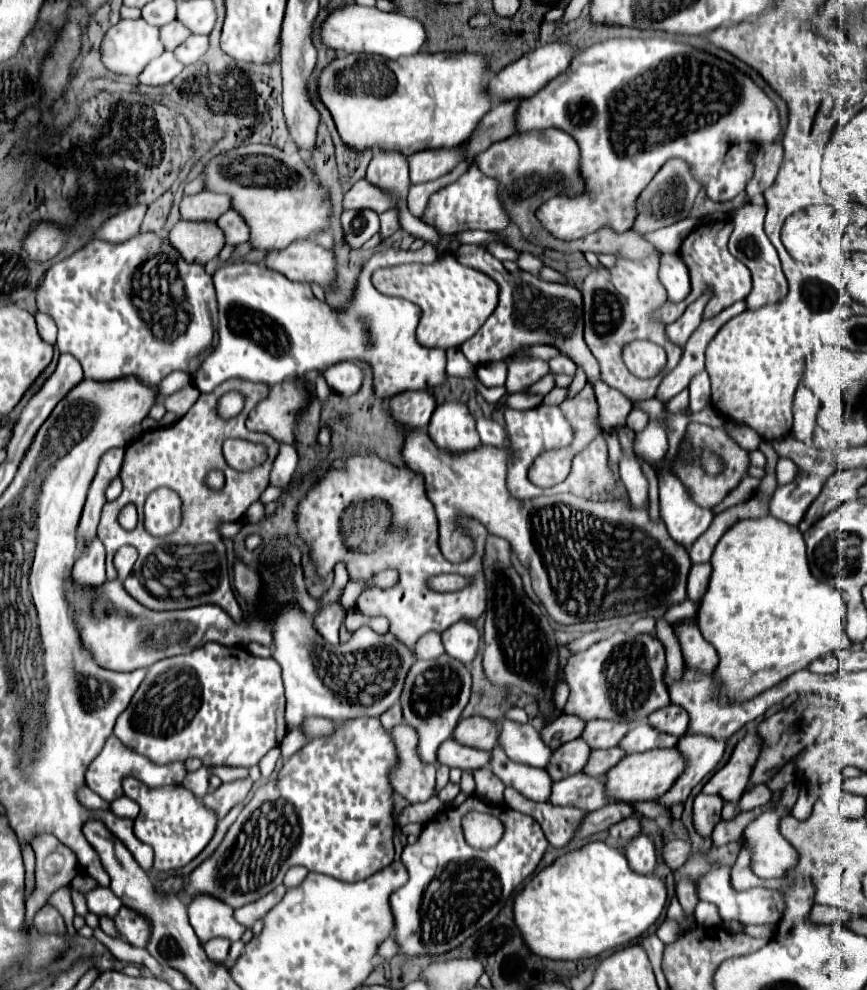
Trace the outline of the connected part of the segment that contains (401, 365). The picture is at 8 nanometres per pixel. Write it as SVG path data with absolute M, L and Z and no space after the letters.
M426 243L420 251L402 251L402 249L382 249L374 253L368 263L362 267L360 277L356 281L354 297L348 301L344 309L332 309L326 301L320 301L314 297L310 285L306 283L292 283L284 275L260 267L256 263L230 263L220 267L214 273L214 287L218 295L218 345L206 355L204 363L200 365L196 373L196 387L202 393L214 391L220 383L232 377L248 379L254 383L264 385L276 385L288 379L298 379L304 373L326 369L330 365L342 363L342 361L366 361L372 367L374 375L374 395L380 399L394 397L404 391L432 391L448 379L446 375L446 351L440 349L428 349L418 345L416 341L416 325L420 321L420 307L414 303L400 299L400 297L386 297L382 295L370 281L372 273L380 267L394 267L402 263L434 263L438 259L436 249Z

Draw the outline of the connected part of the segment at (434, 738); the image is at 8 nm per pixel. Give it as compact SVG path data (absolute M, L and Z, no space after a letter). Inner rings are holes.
M446 653L430 661L416 661L410 667L408 679L404 681L404 691L400 695L400 705L402 705L404 721L412 725L420 735L418 751L422 761L436 763L436 751L440 743L452 737L452 731L460 719L460 713L468 703L470 685L472 685L470 669Z

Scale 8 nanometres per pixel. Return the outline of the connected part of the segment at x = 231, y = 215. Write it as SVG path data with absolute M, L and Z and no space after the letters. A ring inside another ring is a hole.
M230 209L224 215L220 215L220 219L216 219L216 225L220 229L224 229L226 245L240 245L240 243L248 241L248 233L250 233L248 225L236 211Z

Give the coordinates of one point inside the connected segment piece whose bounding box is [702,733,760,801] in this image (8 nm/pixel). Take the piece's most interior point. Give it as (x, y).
(730, 782)

